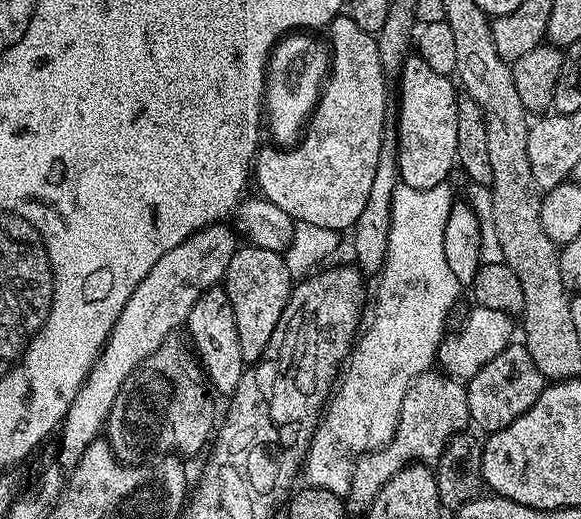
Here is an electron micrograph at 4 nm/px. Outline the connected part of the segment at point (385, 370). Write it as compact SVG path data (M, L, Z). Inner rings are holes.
M400 184L391 194L389 248L387 261L383 263L377 278L379 299L375 302L375 315L371 318L371 327L368 330L366 327L358 335L342 371L341 381L319 419L319 427L311 437L307 457L301 467L301 478L304 478L302 481L306 485L325 488L329 492L345 496L353 484L356 460L371 450L380 450L393 440L405 392L412 380L419 374L428 373L436 365L439 343L445 337L443 325L446 324L447 313L454 308L461 290L457 276L453 276L453 271L449 268L449 260L445 260L443 247L445 220L449 220L453 201L449 187L450 185L444 184L437 188L409 188Z

